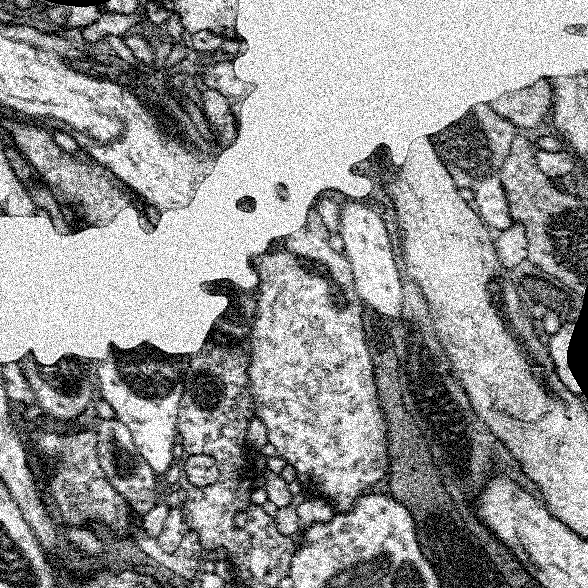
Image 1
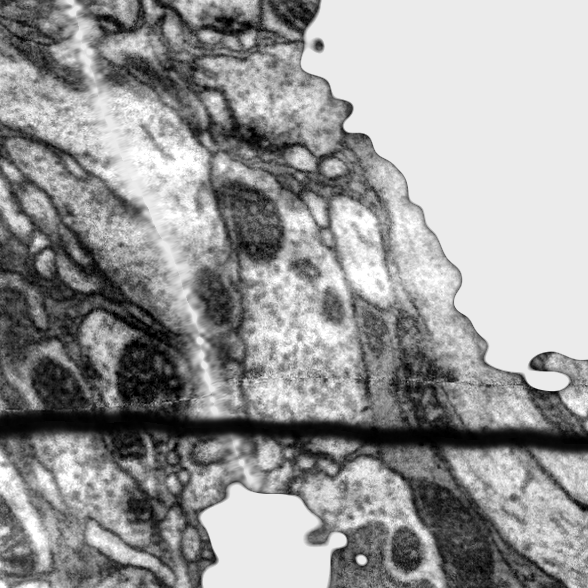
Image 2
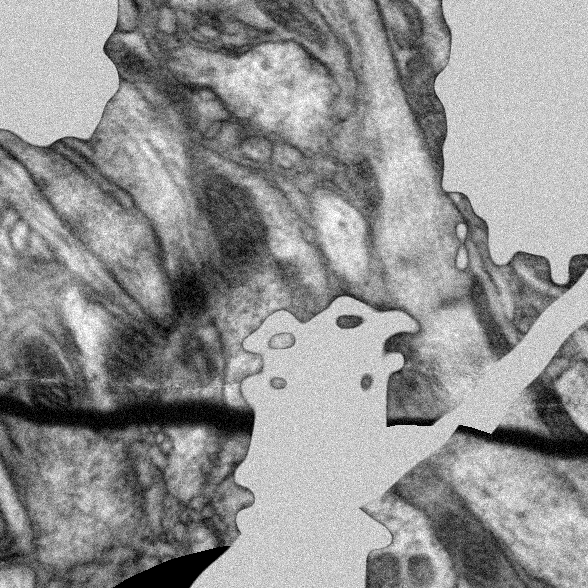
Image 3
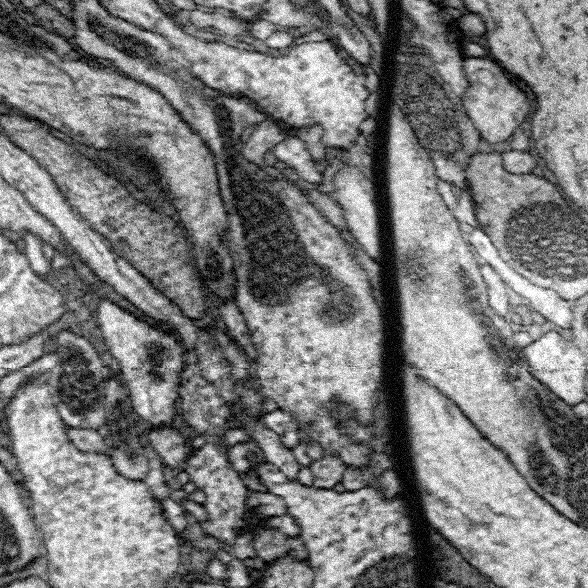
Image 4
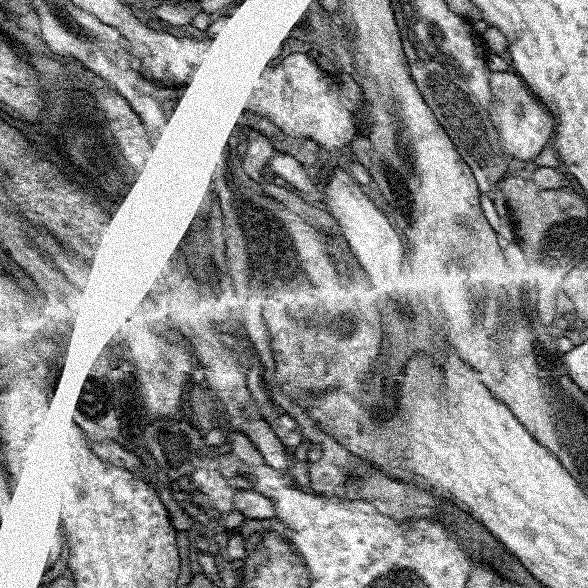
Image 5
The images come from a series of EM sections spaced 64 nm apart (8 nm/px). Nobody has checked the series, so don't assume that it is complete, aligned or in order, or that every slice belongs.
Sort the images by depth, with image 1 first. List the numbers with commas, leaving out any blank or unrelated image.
1, 2, 3, 4, 5

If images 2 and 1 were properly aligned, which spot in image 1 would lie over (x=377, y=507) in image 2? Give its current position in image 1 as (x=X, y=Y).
(x=380, y=538)

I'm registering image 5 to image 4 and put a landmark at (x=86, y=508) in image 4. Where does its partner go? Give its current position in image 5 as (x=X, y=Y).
(x=109, y=514)

